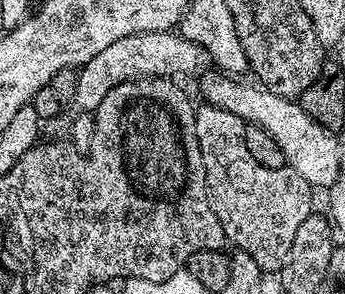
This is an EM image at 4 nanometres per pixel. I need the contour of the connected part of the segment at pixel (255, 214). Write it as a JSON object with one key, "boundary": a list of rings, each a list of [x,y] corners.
{"boundary":[[[202,103],[195,111],[195,138],[199,142],[199,150],[203,158],[203,166],[205,167],[205,188],[209,192],[209,201],[211,202],[211,210],[215,210],[215,218],[219,218],[219,222],[223,226],[223,234],[226,241],[239,252],[251,254],[251,258],[255,258],[255,262],[259,262],[262,273],[273,274],[280,273],[281,268],[287,262],[287,254],[291,254],[291,242],[295,242],[295,234],[299,230],[299,226],[303,226],[303,222],[310,216],[313,204],[314,185],[307,182],[307,178],[300,176],[295,169],[291,167],[268,168],[267,166],[259,166],[259,162],[255,162],[255,158],[251,158],[251,154],[247,150],[247,142],[243,142],[243,134],[245,133],[245,121],[240,120],[235,114],[231,114],[231,110],[221,110],[219,106],[214,104]]]}

